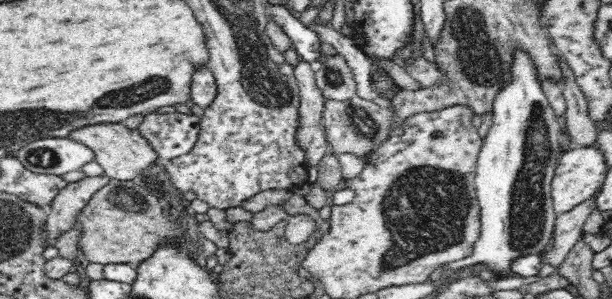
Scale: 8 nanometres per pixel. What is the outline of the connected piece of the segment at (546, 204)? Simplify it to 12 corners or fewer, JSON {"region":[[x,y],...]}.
{"region":[[514,50],[475,167],[482,231],[458,271],[512,275],[558,213],[558,117]]}

